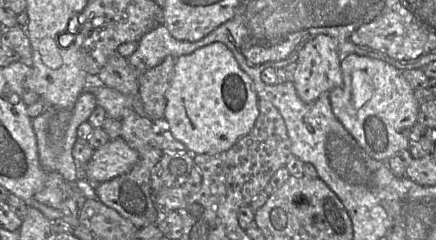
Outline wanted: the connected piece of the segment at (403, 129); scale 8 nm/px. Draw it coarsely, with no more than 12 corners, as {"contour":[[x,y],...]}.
{"contour":[[350,53],[332,111],[378,161],[408,147],[414,90],[386,61]]}

